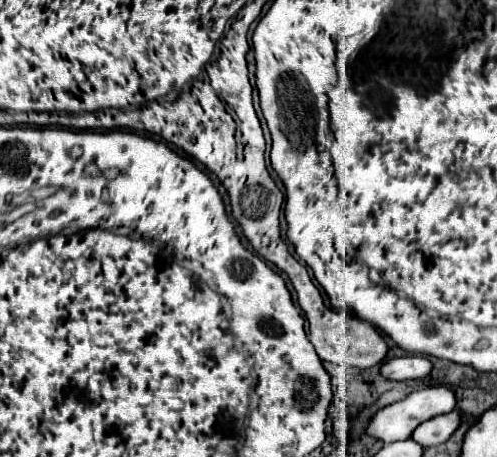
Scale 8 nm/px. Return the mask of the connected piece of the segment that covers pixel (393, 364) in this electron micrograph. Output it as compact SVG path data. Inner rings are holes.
M407 355L399 359L389 359L381 365L381 375L391 381L407 381L407 379L423 379L431 375L433 363L425 355Z

